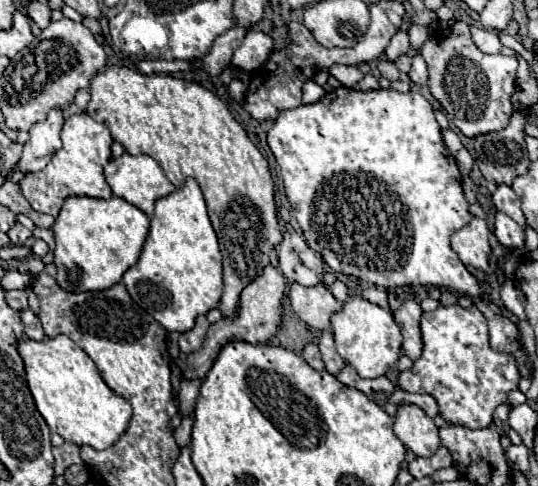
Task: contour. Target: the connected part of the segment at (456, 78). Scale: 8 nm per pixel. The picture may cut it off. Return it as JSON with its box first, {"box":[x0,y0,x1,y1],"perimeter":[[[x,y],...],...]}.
{"box":[420,20,516,138],"perimeter":[[[456,20],[452,28],[428,38],[420,54],[428,62],[428,88],[432,96],[442,104],[442,108],[448,112],[448,118],[464,136],[476,138],[480,134],[508,126],[512,118],[510,96],[516,92],[516,58],[480,52],[472,40],[470,26],[464,20]]]}

